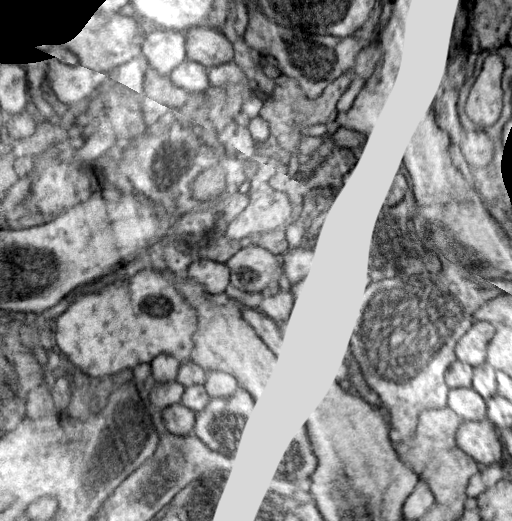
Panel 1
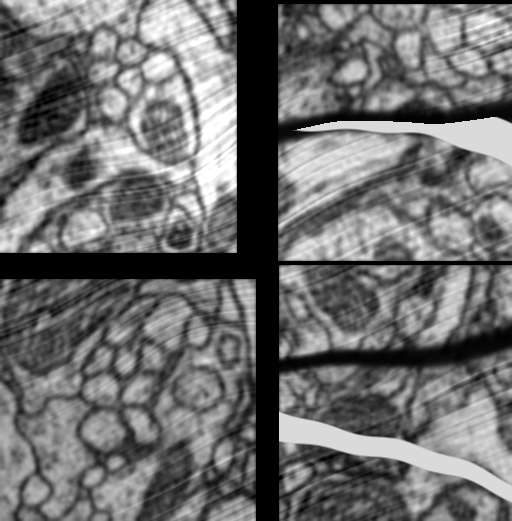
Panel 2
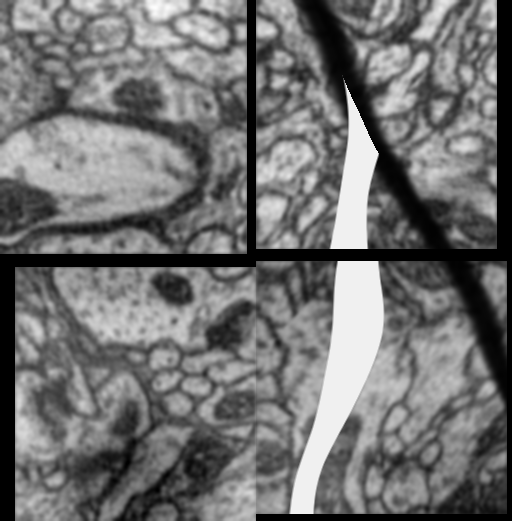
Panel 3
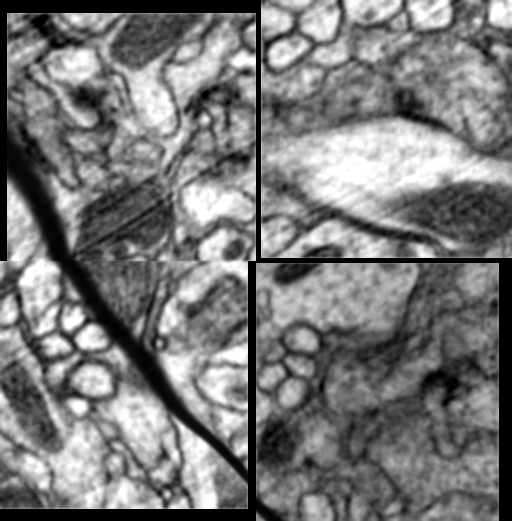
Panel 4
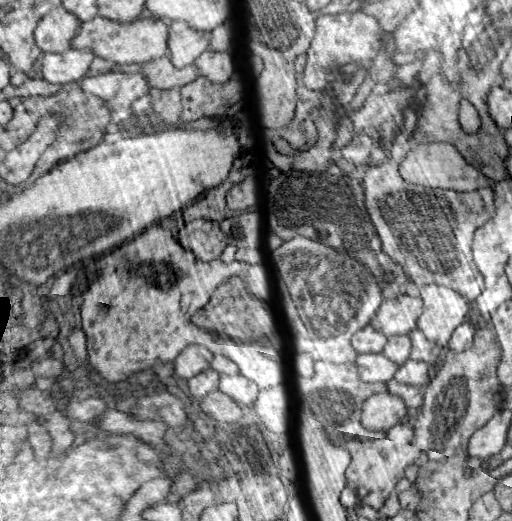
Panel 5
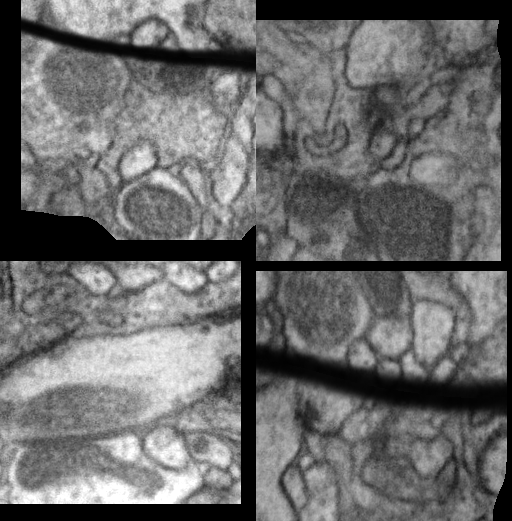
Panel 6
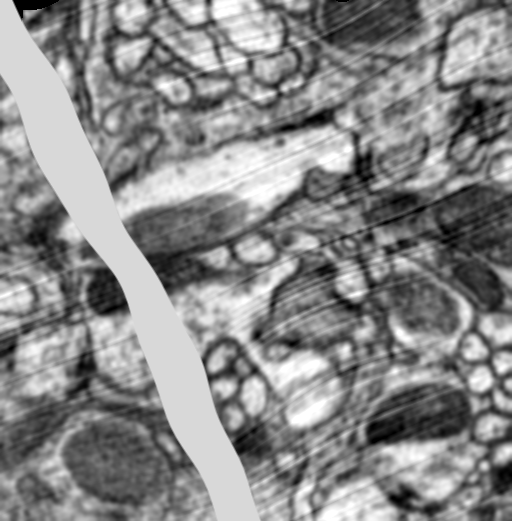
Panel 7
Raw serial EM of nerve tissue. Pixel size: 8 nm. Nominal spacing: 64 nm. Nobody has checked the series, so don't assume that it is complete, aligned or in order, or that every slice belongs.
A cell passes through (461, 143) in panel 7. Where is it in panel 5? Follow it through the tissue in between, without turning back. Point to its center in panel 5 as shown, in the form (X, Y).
(358, 154)

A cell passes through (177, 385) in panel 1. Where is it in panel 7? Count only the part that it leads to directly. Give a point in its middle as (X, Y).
(228, 387)

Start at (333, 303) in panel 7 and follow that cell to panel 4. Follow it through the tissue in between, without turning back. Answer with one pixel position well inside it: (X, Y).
(227, 308)

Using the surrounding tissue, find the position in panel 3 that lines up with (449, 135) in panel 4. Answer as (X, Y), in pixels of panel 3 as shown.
(18, 135)

